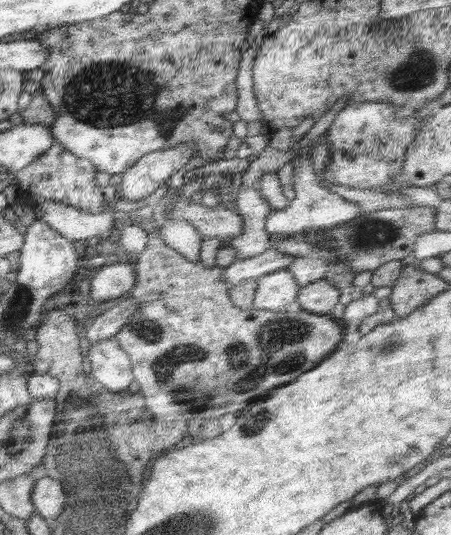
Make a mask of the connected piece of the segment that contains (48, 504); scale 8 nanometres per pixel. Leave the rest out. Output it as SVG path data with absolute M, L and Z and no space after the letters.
M42 476L37 479L34 489L32 489L32 503L34 513L40 514L42 518L58 518L58 515L66 507L66 494L61 481L56 481L50 476Z

